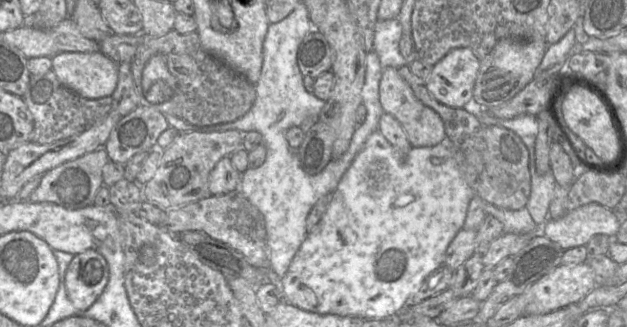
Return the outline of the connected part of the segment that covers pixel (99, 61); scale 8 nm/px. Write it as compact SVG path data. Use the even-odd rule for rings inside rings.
M101 51L59 52L52 57L52 71L63 86L87 99L111 96L118 82L117 63Z

